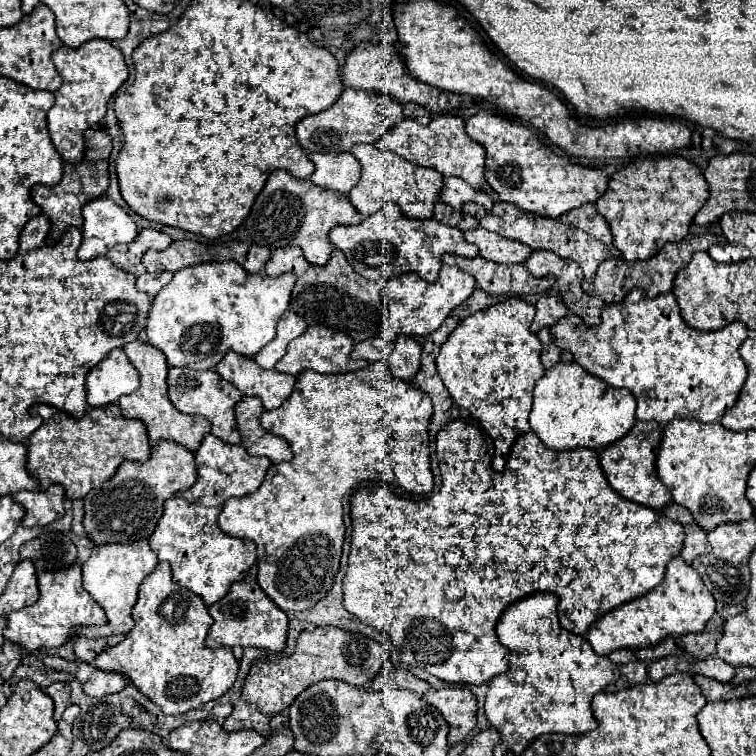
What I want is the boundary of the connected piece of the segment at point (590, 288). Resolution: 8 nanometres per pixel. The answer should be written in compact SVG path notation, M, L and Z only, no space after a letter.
M686 235L682 241L668 243L666 247L662 247L662 251L658 255L654 255L652 259L648 259L648 261L630 263L630 261L624 261L624 259L608 259L598 269L596 279L592 283L582 285L582 287L590 295L604 299L604 303L620 303L620 301L624 301L626 293L630 293L630 289L634 289L634 287L644 289L648 295L670 293L676 273L690 263L690 259L692 259L692 255L696 251L706 251L712 243L714 243L712 235Z

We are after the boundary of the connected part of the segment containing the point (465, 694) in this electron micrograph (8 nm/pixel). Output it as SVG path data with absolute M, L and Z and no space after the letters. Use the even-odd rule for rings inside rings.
M440 689L422 695L424 701L434 705L450 725L448 741L460 743L476 727L476 697L468 689Z

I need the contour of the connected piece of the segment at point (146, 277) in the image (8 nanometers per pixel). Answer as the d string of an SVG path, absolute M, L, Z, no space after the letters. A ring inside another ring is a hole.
M162 271L162 273L144 273L136 279L136 287L144 293L148 293L150 297L154 297L168 281L172 279L170 271Z

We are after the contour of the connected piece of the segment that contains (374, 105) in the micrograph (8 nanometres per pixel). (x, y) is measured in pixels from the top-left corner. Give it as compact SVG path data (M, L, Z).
M348 87L342 91L340 99L332 107L298 121L296 137L306 151L340 153L350 151L350 147L356 143L376 143L400 119L404 119L404 109L392 97L384 93L368 93Z

